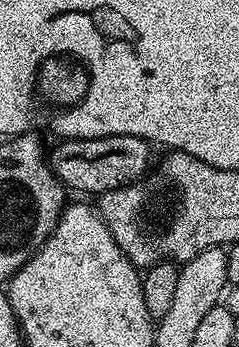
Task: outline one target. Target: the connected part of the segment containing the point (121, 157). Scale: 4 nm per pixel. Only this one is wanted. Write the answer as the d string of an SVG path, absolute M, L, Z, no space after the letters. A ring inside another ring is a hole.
M113 135L91 139L62 139L59 144L54 152L52 150L49 152L50 170L61 181L63 188L71 192L83 191L91 197L103 195L104 192L122 187L125 183L141 179L152 167L151 144L140 137Z

